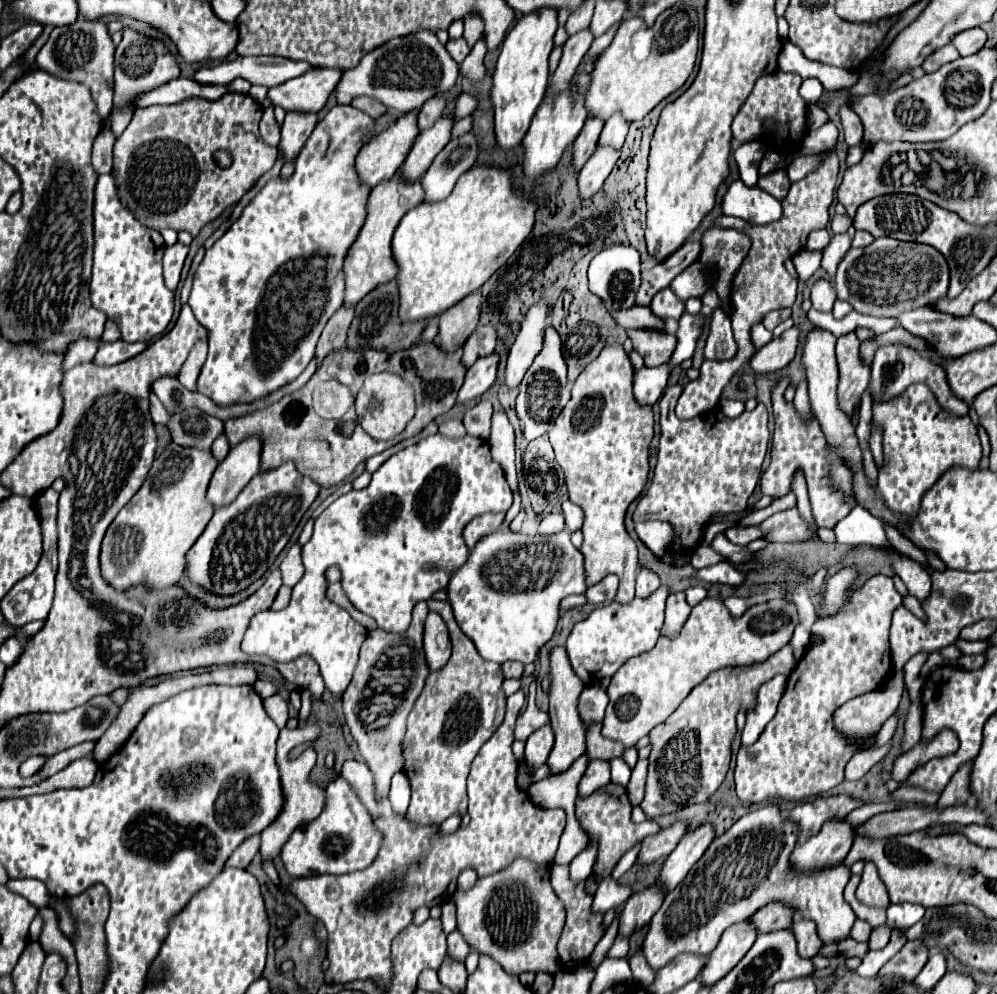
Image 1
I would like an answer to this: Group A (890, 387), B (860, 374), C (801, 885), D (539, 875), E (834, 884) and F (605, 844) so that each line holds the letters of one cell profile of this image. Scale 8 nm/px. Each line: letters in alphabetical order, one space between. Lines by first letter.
A
B
C E
D
F

